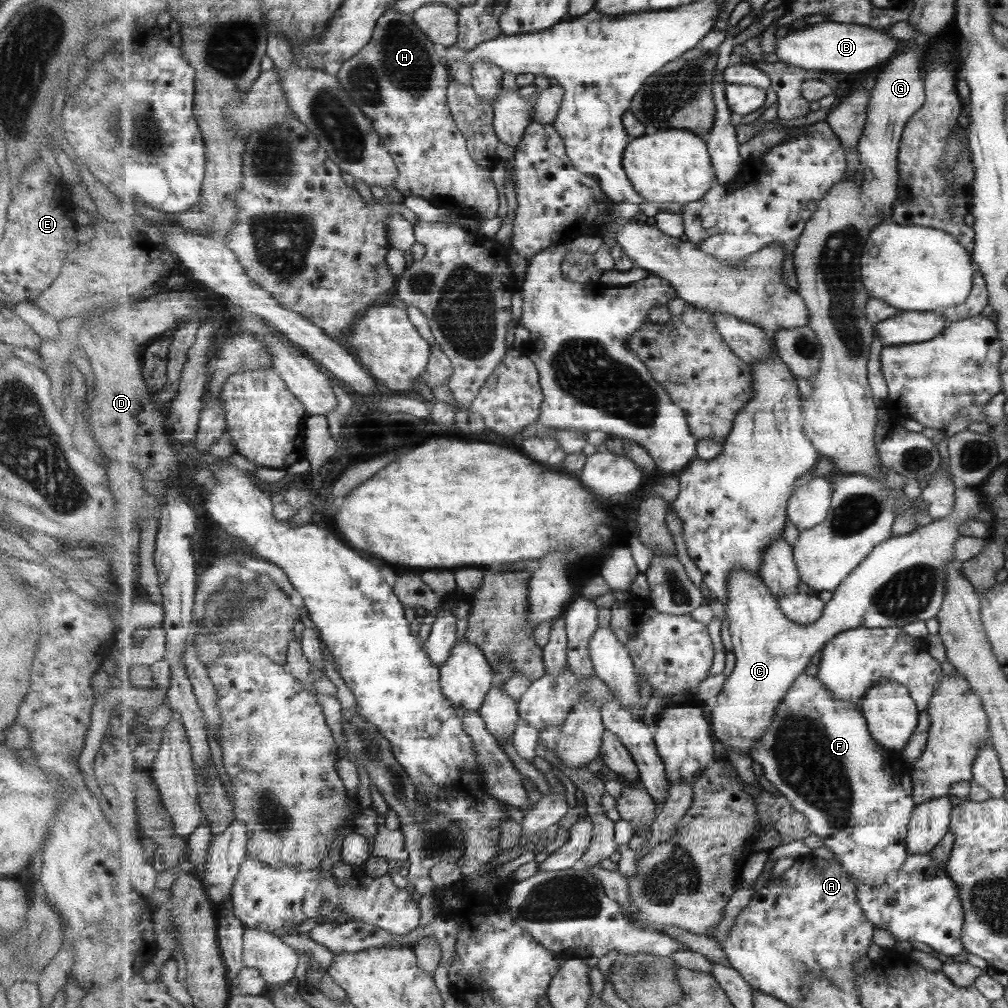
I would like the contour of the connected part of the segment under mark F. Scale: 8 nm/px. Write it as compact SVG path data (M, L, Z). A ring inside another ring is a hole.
M803 673L796 683L789 689L786 699L778 706L773 724L769 727L765 737L753 745L750 756L753 761L758 762L763 768L763 774L767 780L777 788L778 792L785 795L791 804L803 812L809 818L809 828L821 838L824 838L824 844L833 851L836 859L848 869L848 873L858 884L871 884L881 886L890 881L897 875L907 862L908 856L908 828L913 818L913 811L918 805L914 799L914 784L912 779L913 769L903 761L900 754L881 746L879 742L873 739L872 733L868 727L868 720L864 713L859 709L859 705L844 700L836 700L832 692L824 685L823 681L816 675Z

